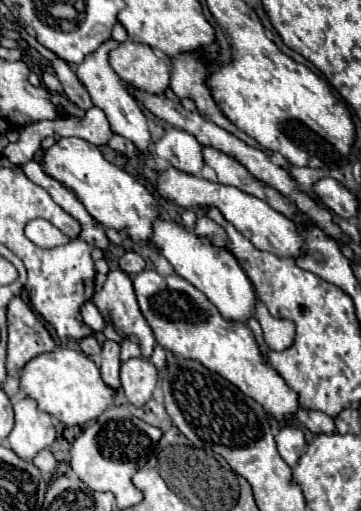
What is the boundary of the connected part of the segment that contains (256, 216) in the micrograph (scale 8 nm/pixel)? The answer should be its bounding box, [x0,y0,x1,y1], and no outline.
[156,169,304,259]

